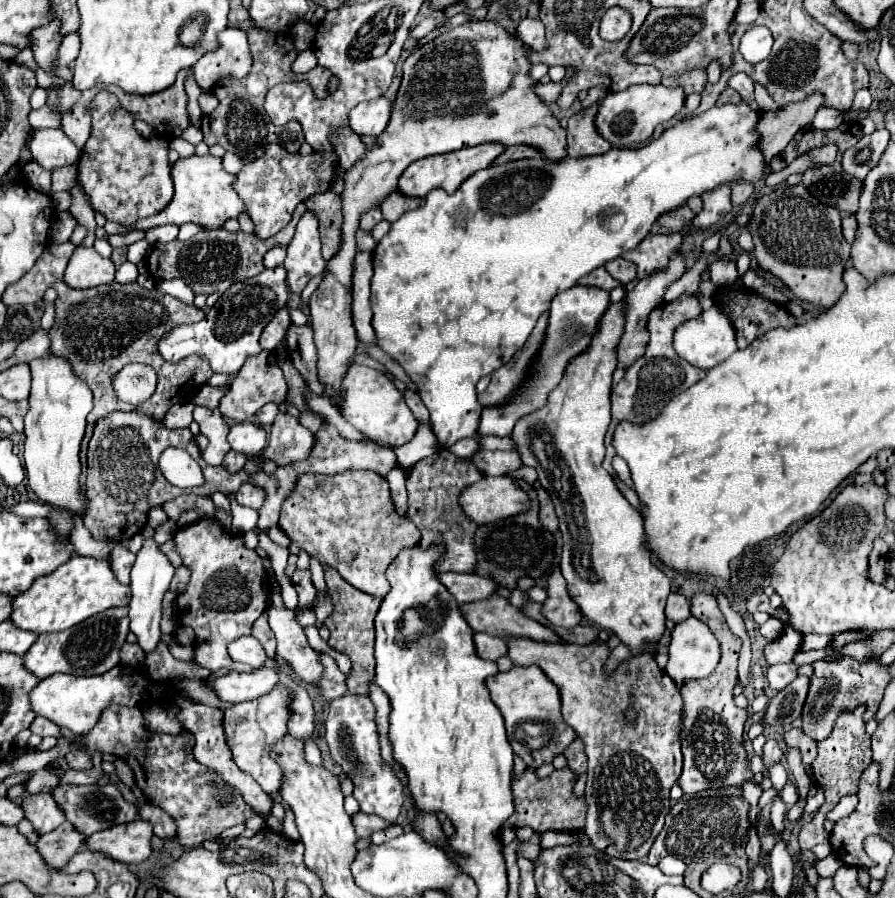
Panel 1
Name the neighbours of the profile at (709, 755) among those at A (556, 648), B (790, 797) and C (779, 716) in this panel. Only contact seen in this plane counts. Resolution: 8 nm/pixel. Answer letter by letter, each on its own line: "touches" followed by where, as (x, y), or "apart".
A: touches (679, 733)
B: apart
C: apart

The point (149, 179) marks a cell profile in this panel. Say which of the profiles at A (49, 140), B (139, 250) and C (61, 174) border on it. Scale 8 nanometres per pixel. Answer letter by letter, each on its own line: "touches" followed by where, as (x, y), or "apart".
A: touches (79, 156)
B: apart
C: touches (77, 173)

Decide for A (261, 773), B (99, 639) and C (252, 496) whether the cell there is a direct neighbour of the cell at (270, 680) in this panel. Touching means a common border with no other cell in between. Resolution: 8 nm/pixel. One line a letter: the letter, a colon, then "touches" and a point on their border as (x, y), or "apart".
A: touches (255, 698)
B: apart
C: apart

